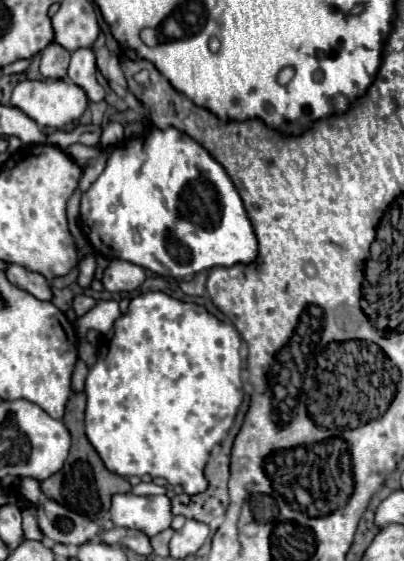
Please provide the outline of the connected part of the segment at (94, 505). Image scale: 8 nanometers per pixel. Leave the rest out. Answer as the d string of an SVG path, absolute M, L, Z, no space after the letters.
M79 392L69 398L67 410L63 416L63 424L67 426L67 430L71 434L71 454L69 454L63 470L59 470L59 474L53 474L51 478L41 482L41 490L47 498L59 502L61 506L67 506L69 510L75 510L77 514L83 514L91 520L101 520L109 512L113 494L131 492L131 484L125 478L111 474L103 466L99 454L95 454L95 448L87 442L85 428L83 428L83 414L85 414L85 394Z

